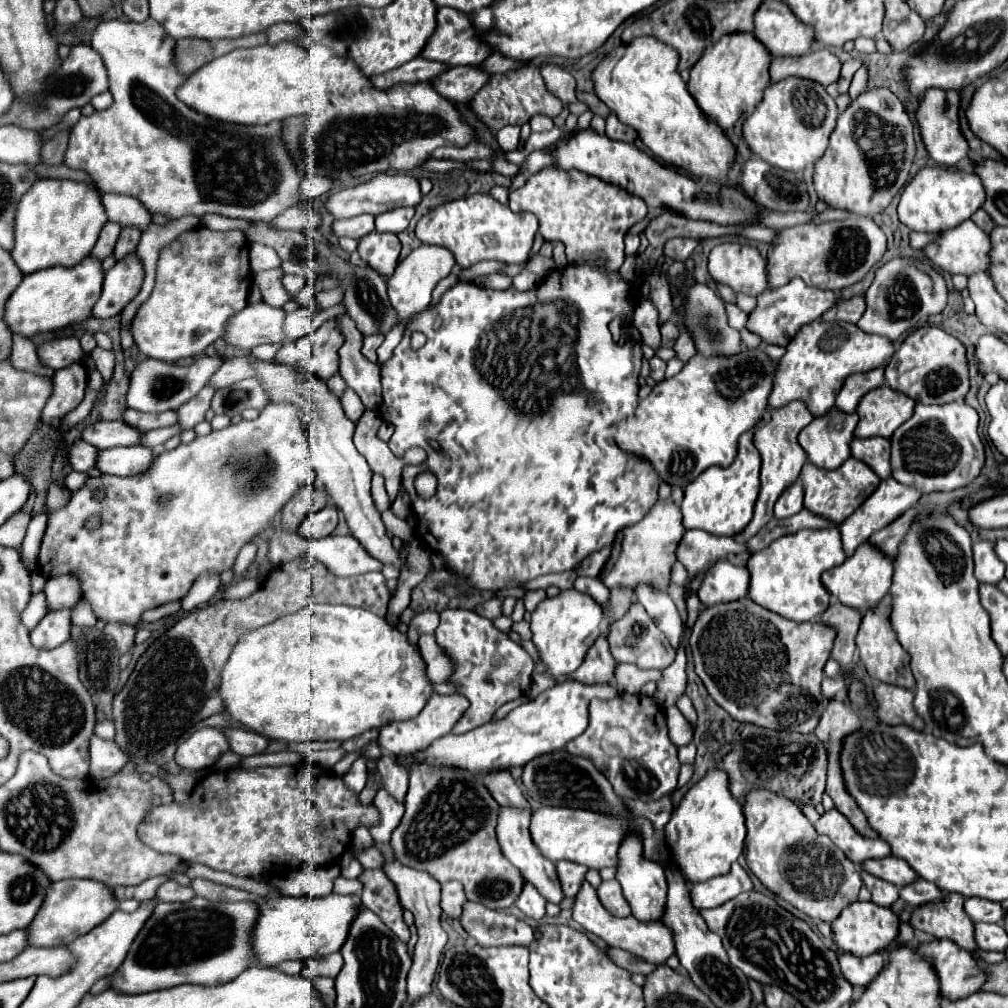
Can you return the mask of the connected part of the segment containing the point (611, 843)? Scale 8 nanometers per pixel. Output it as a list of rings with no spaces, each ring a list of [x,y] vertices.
[[[540,807],[532,811],[530,835],[538,851],[550,861],[574,861],[588,869],[616,867],[618,847],[628,833],[628,821],[614,815],[598,815],[594,811],[570,809],[570,807]]]

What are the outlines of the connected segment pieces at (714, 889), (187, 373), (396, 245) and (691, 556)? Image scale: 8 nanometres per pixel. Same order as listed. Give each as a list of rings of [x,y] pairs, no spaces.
[[[734,863],[728,875],[720,875],[710,881],[692,885],[690,897],[696,909],[714,909],[750,889],[752,889],[752,881],[748,873],[738,863]]]
[[[200,357],[196,363],[182,367],[182,365],[170,365],[156,359],[144,359],[136,363],[132,375],[130,375],[130,389],[126,395],[126,405],[144,411],[144,413],[164,413],[164,411],[176,411],[180,405],[190,401],[216,373],[216,369],[222,365],[220,359],[212,357]]]
[[[372,231],[358,241],[358,255],[380,275],[390,277],[400,255],[400,241],[394,233]]]
[[[686,531],[676,551],[678,561],[686,565],[690,579],[712,563],[726,559],[728,553],[748,553],[748,547],[746,543],[736,543],[734,539],[708,535],[706,531]]]

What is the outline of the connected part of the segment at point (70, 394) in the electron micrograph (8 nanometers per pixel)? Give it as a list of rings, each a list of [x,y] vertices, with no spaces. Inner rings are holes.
[[[72,363],[64,369],[58,369],[52,375],[52,395],[46,401],[42,421],[48,423],[76,409],[84,399],[86,381],[88,381],[88,371],[84,363]]]

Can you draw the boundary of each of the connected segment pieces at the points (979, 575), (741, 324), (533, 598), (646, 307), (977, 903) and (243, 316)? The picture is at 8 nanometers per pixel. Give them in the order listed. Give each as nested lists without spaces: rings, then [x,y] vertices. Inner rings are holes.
[[[978,541],[974,547],[974,575],[980,583],[992,583],[996,585],[1000,579],[1004,579],[1004,563],[996,559],[992,541]]]
[[[725,303],[725,307],[728,317],[728,324],[732,328],[735,328],[739,331],[744,329],[748,315],[736,305]]]
[[[538,589],[538,591],[530,591],[526,597],[524,597],[524,607],[528,613],[532,613],[536,609],[536,605],[546,597],[546,591]]]
[[[644,299],[638,301],[634,307],[634,317],[632,317],[634,329],[640,333],[642,341],[650,345],[652,349],[660,347],[660,327],[658,327],[658,309],[652,305],[652,301]]]
[[[970,897],[970,899],[964,901],[964,911],[968,913],[968,917],[974,923],[984,921],[984,923],[1000,923],[1002,925],[1002,921],[1004,921],[1004,909],[996,901]]]
[[[264,301],[246,305],[246,309],[228,321],[224,341],[242,351],[250,351],[262,343],[284,343],[284,319],[284,309],[276,309]]]

